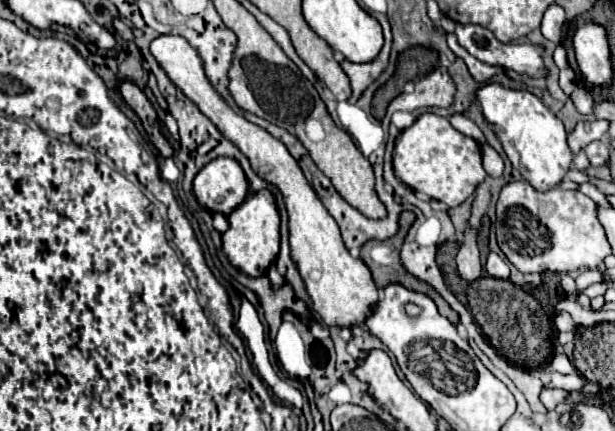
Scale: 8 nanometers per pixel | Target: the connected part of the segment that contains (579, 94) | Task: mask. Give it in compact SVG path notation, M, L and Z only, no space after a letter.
M577 87L573 91L571 99L573 99L573 103L575 103L575 107L577 107L579 113L585 113L585 115L591 115L593 113L593 97L591 97L591 93L587 89Z

